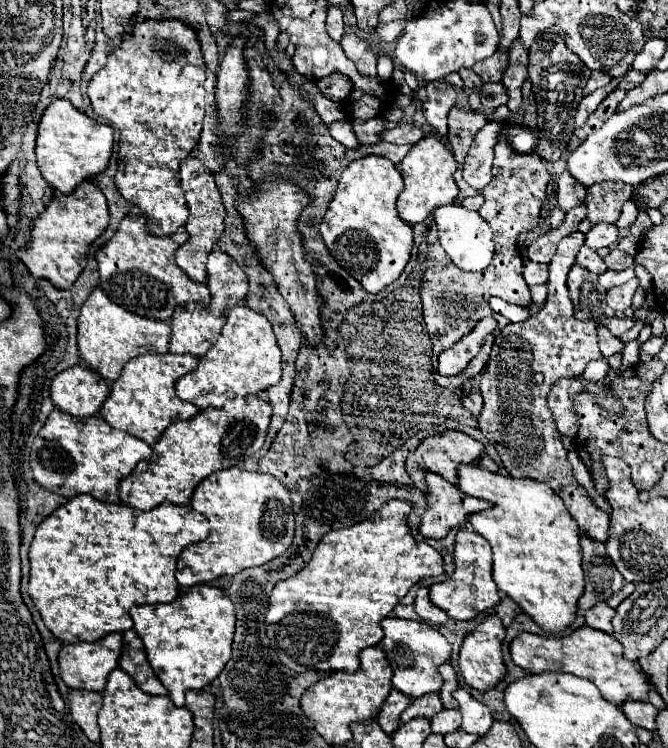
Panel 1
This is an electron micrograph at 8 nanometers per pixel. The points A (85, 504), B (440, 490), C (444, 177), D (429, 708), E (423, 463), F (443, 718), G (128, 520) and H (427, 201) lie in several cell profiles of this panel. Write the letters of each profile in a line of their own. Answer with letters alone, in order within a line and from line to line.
A G
B
C H
D
E
F

